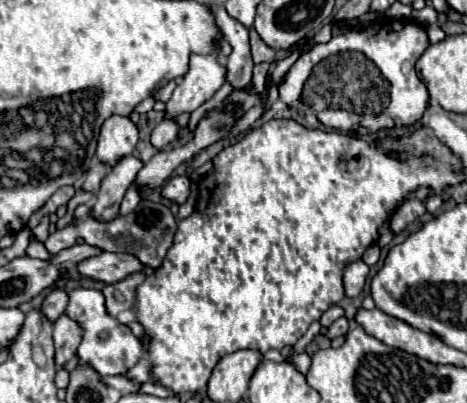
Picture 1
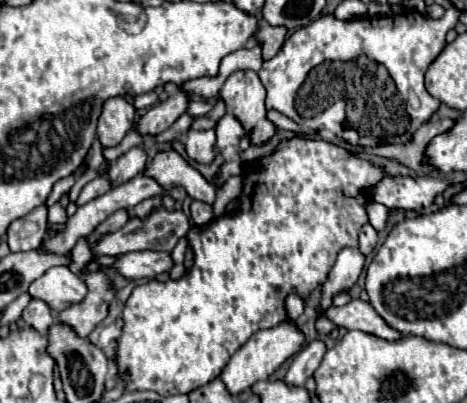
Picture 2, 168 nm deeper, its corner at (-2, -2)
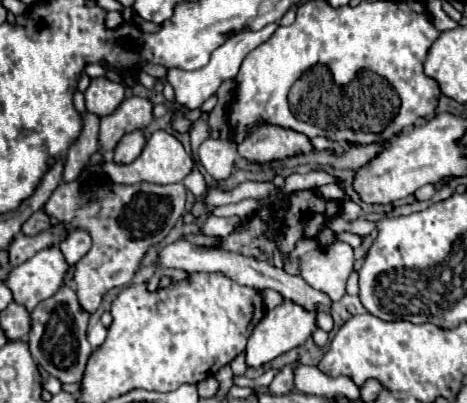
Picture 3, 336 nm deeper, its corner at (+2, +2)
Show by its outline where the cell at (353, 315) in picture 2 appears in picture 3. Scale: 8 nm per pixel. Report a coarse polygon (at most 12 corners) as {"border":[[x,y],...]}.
{"border":[[176,241],[162,267],[222,273],[238,285],[274,289],[308,309],[328,309],[328,295],[272,261]]}

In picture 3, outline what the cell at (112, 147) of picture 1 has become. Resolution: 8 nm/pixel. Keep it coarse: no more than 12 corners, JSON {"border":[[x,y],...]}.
{"border":[[108,77],[90,79],[86,109],[112,113],[124,99],[124,85]]}

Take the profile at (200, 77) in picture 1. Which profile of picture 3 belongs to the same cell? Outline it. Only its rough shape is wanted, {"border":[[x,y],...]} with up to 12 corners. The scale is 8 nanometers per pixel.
{"border":[[124,99],[100,117],[98,147],[108,153],[120,137],[152,121],[152,103]]}

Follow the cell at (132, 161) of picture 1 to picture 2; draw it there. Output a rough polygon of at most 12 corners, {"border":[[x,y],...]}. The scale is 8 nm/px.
{"border":[[144,149],[124,153],[108,171],[112,187],[120,187],[146,167]]}

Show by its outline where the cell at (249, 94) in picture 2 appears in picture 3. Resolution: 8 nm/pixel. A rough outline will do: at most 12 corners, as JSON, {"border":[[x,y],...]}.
{"border":[[260,123],[238,145],[250,163],[312,151],[306,135]]}

